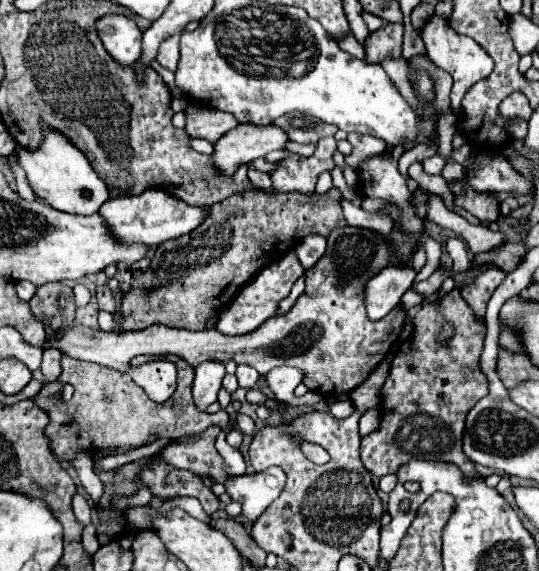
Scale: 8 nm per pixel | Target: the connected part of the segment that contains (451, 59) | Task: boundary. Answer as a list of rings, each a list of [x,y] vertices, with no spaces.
[[[430,16],[430,20],[424,24],[424,28],[420,30],[420,36],[426,44],[426,54],[430,56],[430,60],[446,70],[452,78],[454,78],[454,86],[452,86],[452,114],[456,118],[462,118],[462,96],[466,94],[466,88],[470,88],[472,84],[476,84],[478,80],[487,78],[494,69],[494,61],[488,56],[488,53],[470,38],[470,36],[462,36],[462,34],[456,34],[446,18],[442,16]]]

